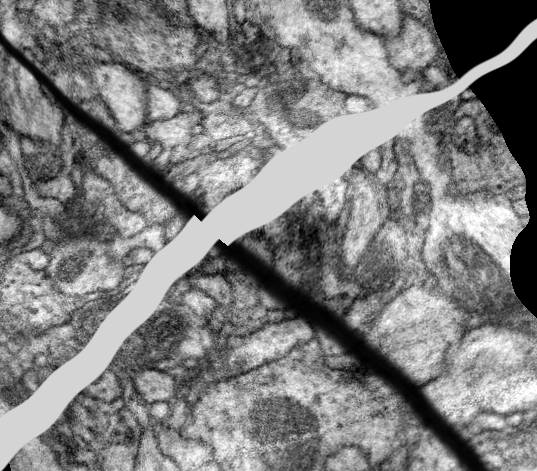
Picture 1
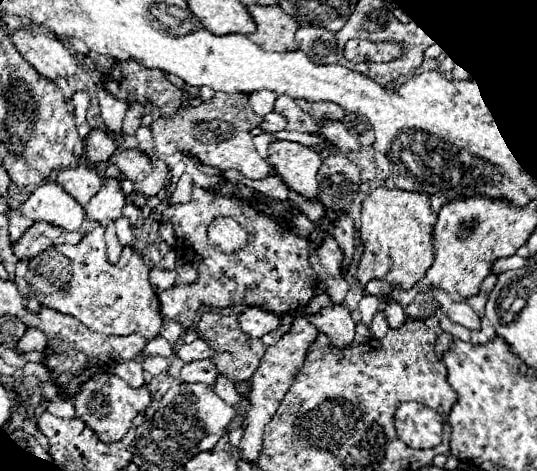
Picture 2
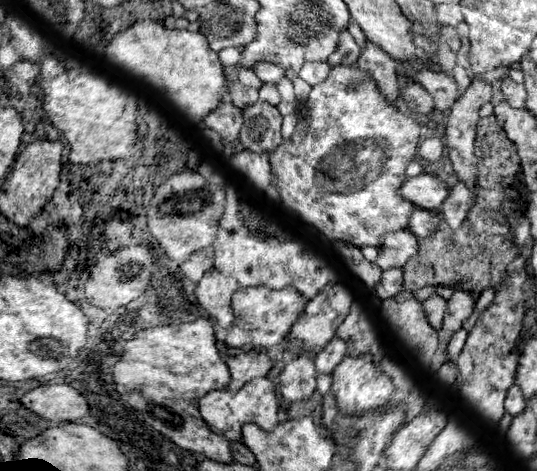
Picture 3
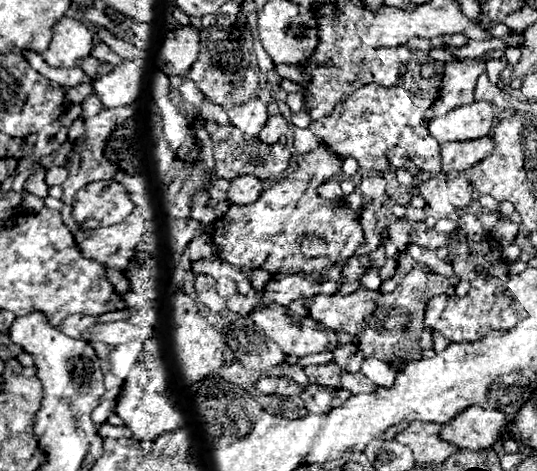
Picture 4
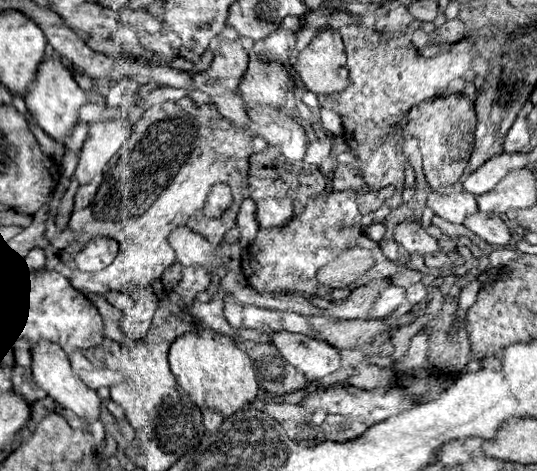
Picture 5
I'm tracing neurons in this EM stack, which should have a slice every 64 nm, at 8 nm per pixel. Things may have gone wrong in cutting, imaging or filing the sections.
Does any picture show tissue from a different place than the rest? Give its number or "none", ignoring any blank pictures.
3

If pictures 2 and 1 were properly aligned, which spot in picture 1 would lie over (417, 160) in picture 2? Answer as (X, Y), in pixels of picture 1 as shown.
(462, 269)

